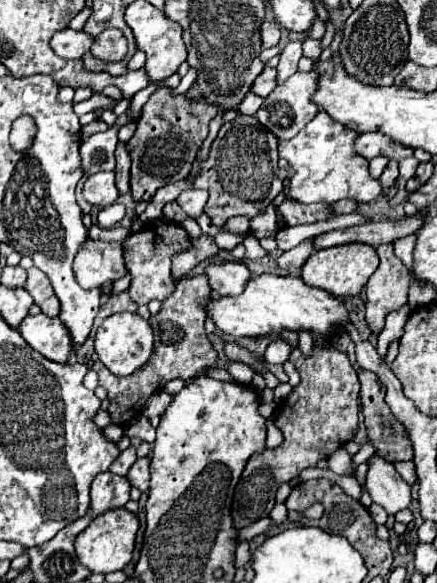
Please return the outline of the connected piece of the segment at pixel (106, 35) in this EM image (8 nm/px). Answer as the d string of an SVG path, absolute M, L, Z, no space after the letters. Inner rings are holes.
M106 29L95 37L90 51L102 61L118 61L126 55L126 39L118 29Z

